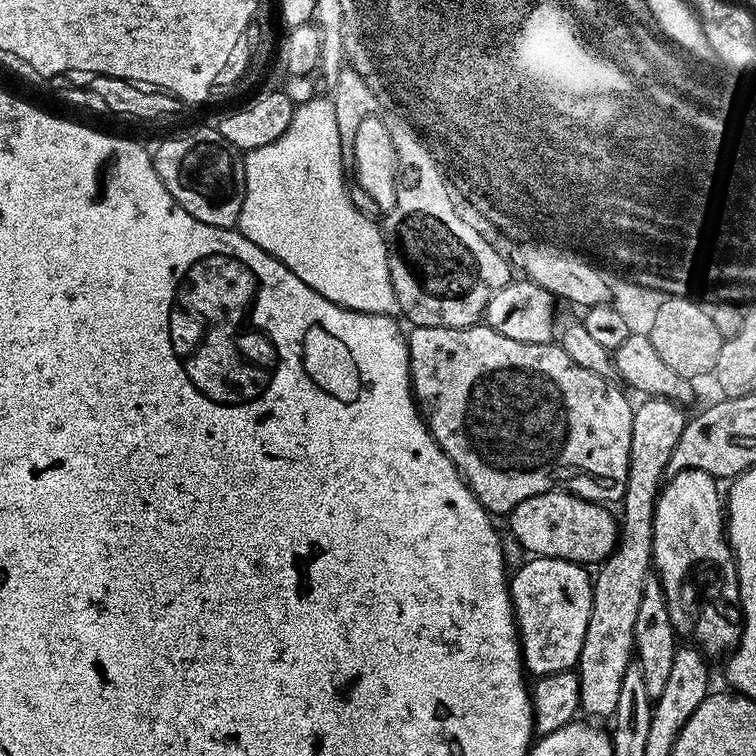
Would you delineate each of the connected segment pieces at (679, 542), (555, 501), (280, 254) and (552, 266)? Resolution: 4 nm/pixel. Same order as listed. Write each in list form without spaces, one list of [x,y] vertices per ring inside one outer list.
[[[693,468],[669,477],[656,497],[652,539],[654,572],[666,594],[677,637],[689,636],[695,647],[712,658],[731,653],[744,632],[736,558],[726,535],[726,508],[719,486],[717,477]]]
[[[549,490],[526,498],[510,513],[512,520],[512,536],[532,556],[549,556],[573,560],[575,564],[596,566],[607,560],[618,539],[618,520],[607,512],[603,503],[583,500],[582,497],[572,495],[567,490]]]
[[[314,97],[308,100],[304,105],[297,107],[292,114],[292,124],[286,126],[286,130],[282,134],[282,138],[278,138],[274,142],[270,142],[261,148],[255,148],[250,152],[243,153],[244,169],[246,170],[246,190],[244,191],[244,205],[242,206],[242,214],[240,215],[240,223],[238,225],[239,232],[246,238],[250,238],[250,242],[254,242],[254,246],[258,246],[262,250],[266,250],[274,258],[282,260],[287,268],[292,268],[294,274],[298,274],[302,278],[302,282],[306,282],[306,286],[310,286],[310,290],[318,290],[318,294],[322,294],[322,298],[326,298],[330,302],[334,302],[343,308],[349,308],[355,312],[369,312],[370,314],[382,314],[383,316],[392,316],[400,312],[398,306],[398,298],[394,294],[394,286],[388,275],[390,274],[390,266],[388,265],[388,242],[384,239],[381,225],[376,224],[370,217],[364,217],[362,213],[356,212],[356,204],[354,201],[348,201],[348,188],[346,185],[340,185],[340,160],[342,161],[342,123],[341,117],[334,114],[333,101],[326,97]]]
[[[544,244],[518,245],[513,250],[512,256],[510,255],[511,263],[515,267],[517,264],[524,271],[521,273],[527,279],[533,280],[536,285],[542,286],[554,298],[572,302],[578,305],[578,308],[592,308],[594,305],[608,304],[613,301],[613,287],[603,281],[601,269],[592,265],[595,263],[589,262],[583,255],[565,250],[563,247]]]

